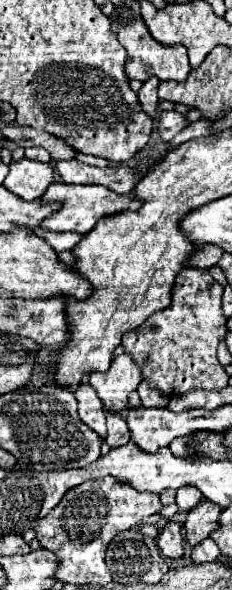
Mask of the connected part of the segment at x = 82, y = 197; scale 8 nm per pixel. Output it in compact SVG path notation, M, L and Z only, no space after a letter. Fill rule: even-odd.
M55 182L49 186L49 190L41 198L51 198L51 202L63 202L47 222L43 222L43 228L53 230L53 232L77 232L77 234L87 234L101 216L117 214L123 210L137 210L141 206L139 200L131 196L119 196L103 186L83 186L83 184L65 184L65 182Z

